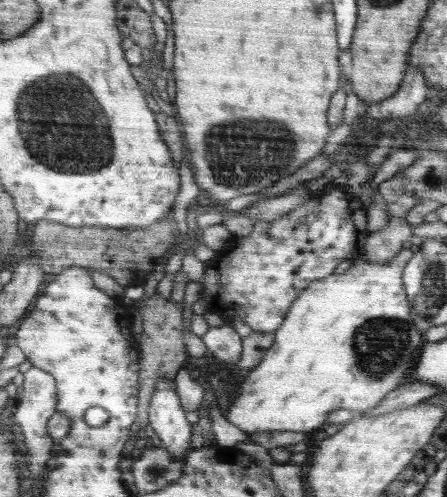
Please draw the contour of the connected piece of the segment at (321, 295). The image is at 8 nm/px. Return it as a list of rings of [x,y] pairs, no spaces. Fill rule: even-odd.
[[[410,249],[398,251],[388,263],[368,263],[366,255],[354,259],[344,274],[335,274],[316,280],[309,291],[302,292],[286,325],[278,328],[273,347],[265,353],[261,363],[243,374],[238,388],[225,402],[226,419],[245,433],[310,432],[324,427],[328,415],[336,409],[351,409],[364,414],[376,408],[390,392],[408,383],[412,369],[410,359],[423,343],[420,331],[412,324],[410,304],[402,274],[408,260],[414,255]]]

